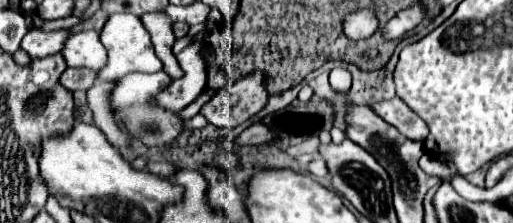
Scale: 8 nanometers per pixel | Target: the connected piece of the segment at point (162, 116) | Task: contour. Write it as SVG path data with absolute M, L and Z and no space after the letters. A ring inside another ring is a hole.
M164 71L150 73L150 75L148 73L132 73L132 75L126 75L126 77L116 81L116 89L112 93L112 107L116 109L118 125L124 125L126 131L132 135L132 139L140 139L146 147L168 145L172 139L176 139L180 135L180 131L184 127L200 129L200 127L208 125L208 121L200 113L195 115L190 121L180 121L176 117L176 113L160 109L160 107L154 107L154 105L148 103L156 93L166 89L168 83L170 83L170 77Z

